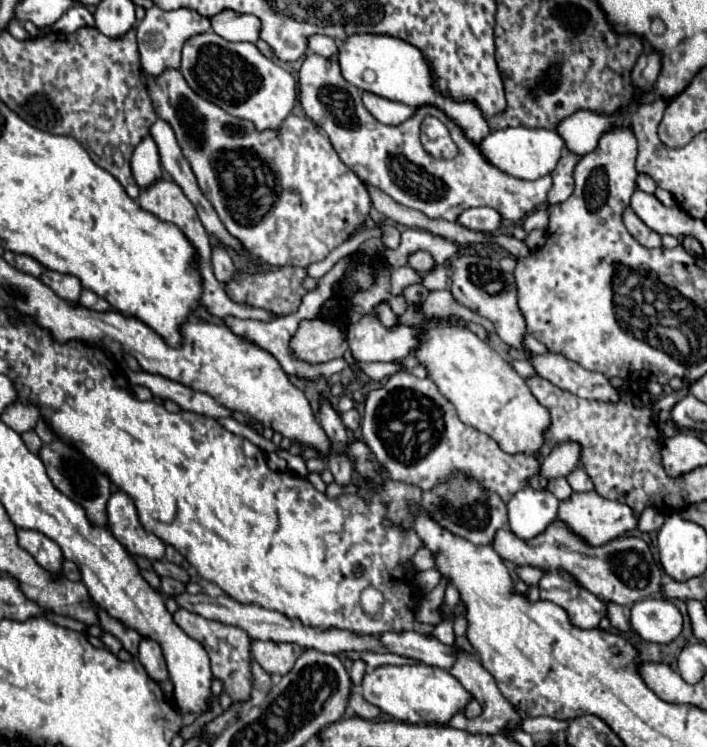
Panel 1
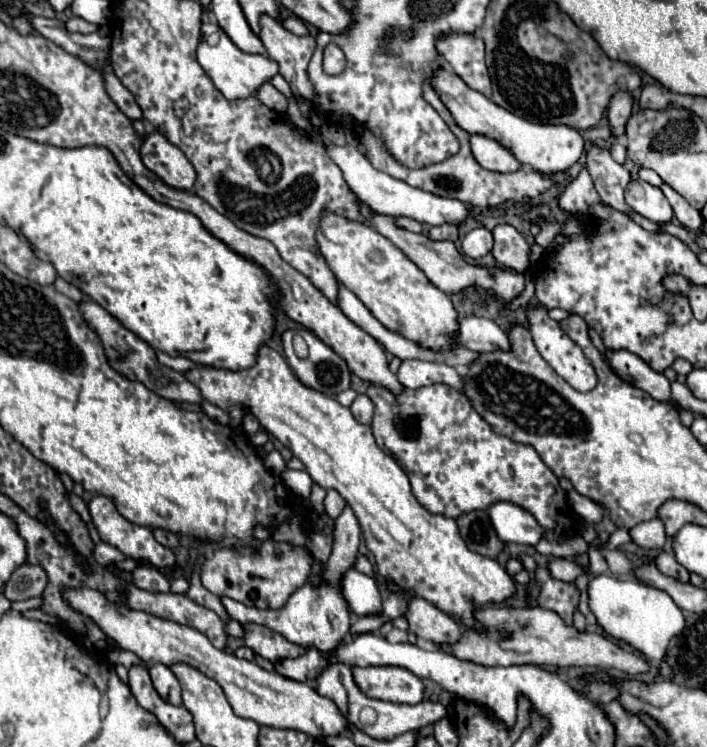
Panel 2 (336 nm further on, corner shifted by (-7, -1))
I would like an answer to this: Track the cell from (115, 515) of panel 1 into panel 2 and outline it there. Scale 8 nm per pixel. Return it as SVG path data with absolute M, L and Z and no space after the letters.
M92 496L92 500L88 502L88 510L90 510L90 518L92 518L92 524L96 526L102 542L118 548L122 554L126 554L128 558L146 558L150 560L156 568L168 568L168 566L174 566L176 564L176 558L172 554L170 548L164 548L162 544L158 544L152 536L152 530L146 528L146 526L136 526L136 524L130 524L126 518L122 518L118 514L118 510L114 508L114 502L106 496Z

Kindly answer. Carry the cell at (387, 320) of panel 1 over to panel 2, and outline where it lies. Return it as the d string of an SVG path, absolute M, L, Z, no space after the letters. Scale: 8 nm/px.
M440 224L430 228L432 240L458 240L458 226L456 224Z

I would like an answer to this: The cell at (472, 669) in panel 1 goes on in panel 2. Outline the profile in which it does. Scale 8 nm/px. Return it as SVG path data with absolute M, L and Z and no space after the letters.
M418 596L408 600L404 618L408 620L408 632L432 640L434 644L454 644L454 640L462 636L462 626L458 622Z

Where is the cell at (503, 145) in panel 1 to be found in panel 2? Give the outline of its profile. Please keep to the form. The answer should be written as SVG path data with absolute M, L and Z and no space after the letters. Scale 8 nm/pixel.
M470 136L472 152L478 164L486 170L494 172L516 172L522 164L508 152L504 146L500 146L496 140L486 138L486 136Z

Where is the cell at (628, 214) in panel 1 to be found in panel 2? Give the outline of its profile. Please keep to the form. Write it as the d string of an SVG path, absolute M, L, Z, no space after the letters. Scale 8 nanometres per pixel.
M590 144L586 150L586 168L602 202L620 212L628 212L628 206L624 202L624 188L630 182L628 170L622 164L614 162L606 148L600 148L596 144Z

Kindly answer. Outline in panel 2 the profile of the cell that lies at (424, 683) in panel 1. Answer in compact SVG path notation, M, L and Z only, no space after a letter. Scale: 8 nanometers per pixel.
M368 666L352 668L356 686L370 698L396 704L418 704L424 696L424 686L418 676L398 666Z

